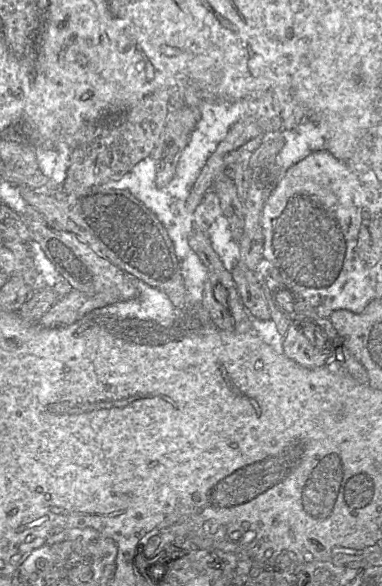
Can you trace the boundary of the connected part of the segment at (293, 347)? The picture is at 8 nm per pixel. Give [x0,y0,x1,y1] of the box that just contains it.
[281,322,332,369]

